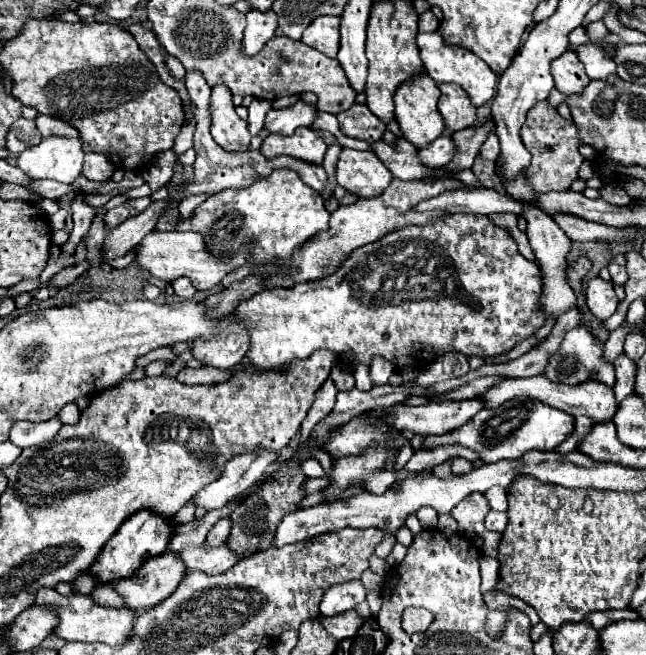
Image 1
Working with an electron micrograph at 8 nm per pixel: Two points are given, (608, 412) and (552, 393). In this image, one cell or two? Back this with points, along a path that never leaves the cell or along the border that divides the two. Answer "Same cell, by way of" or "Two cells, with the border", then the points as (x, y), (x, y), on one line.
Same cell, by way of (598, 413), (592, 406)

